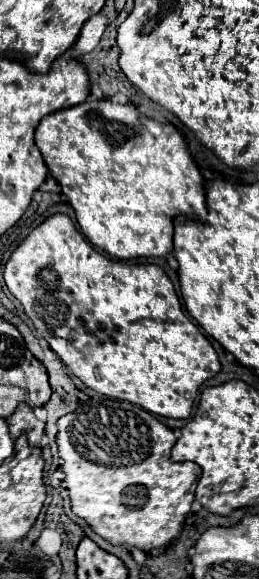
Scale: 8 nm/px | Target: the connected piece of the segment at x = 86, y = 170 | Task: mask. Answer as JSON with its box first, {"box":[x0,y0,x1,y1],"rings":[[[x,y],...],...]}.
{"box":[34,100,206,260],"rings":[[[96,100],[58,110],[40,120],[34,132],[34,140],[50,174],[68,196],[82,234],[96,248],[118,260],[166,256],[172,250],[172,220],[176,216],[188,214],[206,220],[202,176],[190,158],[184,138],[172,124],[158,124],[152,118],[140,114],[134,104]]]}

